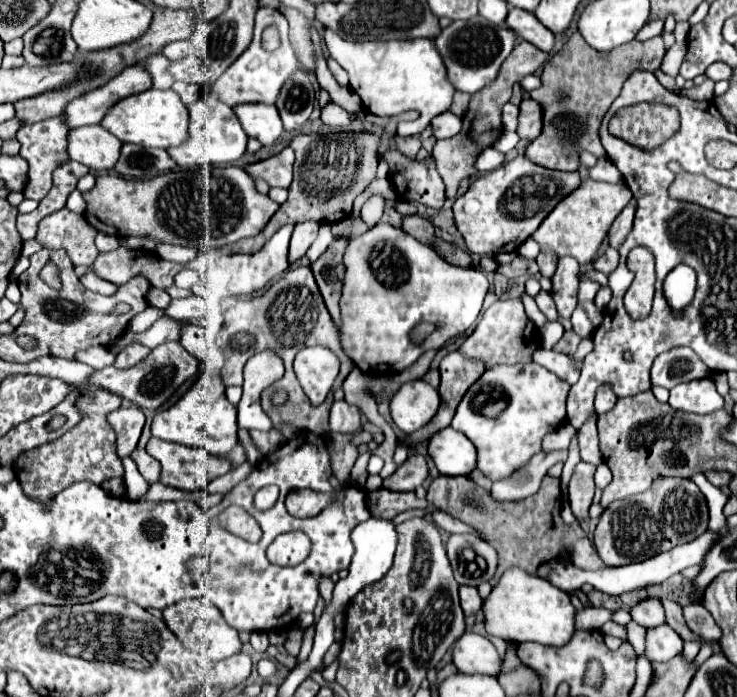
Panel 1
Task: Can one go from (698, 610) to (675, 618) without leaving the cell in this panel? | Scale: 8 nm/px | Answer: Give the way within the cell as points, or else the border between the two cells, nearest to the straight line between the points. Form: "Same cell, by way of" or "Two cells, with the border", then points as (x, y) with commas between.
Two cells, with the border (682, 607), (683, 615), (685, 616), (687, 625), (691, 628), (691, 631), (694, 631), (697, 635), (701, 635), (703, 639), (709, 641), (718, 641)

